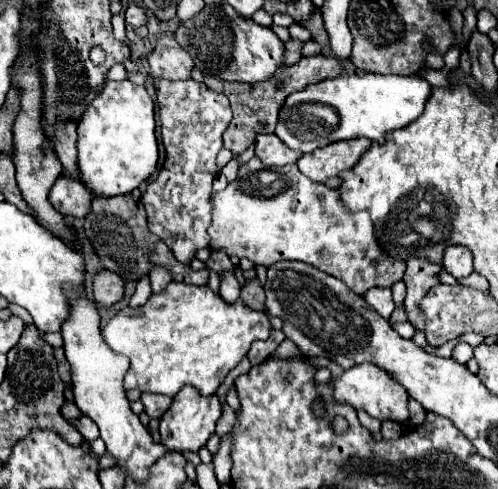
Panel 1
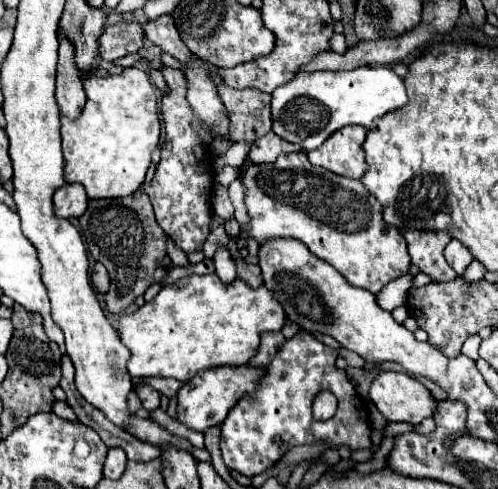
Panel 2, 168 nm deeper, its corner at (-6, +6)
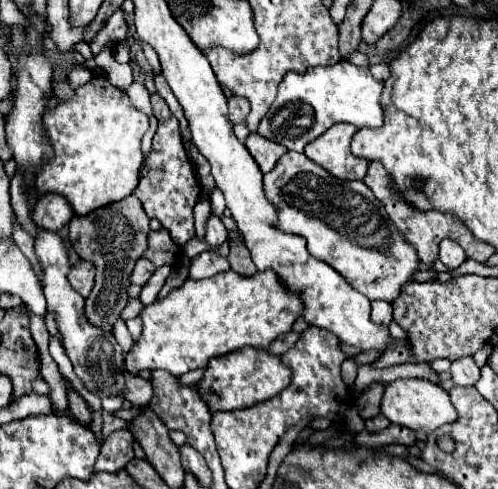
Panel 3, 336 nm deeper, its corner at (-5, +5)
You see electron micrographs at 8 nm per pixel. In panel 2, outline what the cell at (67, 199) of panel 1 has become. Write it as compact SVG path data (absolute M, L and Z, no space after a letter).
M64 184L54 192L54 214L60 218L78 218L88 206L82 184Z

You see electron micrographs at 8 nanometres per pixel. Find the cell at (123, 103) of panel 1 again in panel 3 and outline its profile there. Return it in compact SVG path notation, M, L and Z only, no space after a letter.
M93 77L77 89L77 95L69 103L59 103L55 109L45 113L45 127L55 149L55 159L45 167L45 171L41 171L41 175L37 175L37 187L41 187L41 193L61 193L71 201L77 215L85 215L105 203L121 201L135 191L139 169L143 165L141 139L149 129L149 117L131 103L125 91L109 85L105 77Z

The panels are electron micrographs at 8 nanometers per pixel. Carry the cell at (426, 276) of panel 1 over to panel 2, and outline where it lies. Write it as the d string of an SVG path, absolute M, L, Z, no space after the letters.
M400 230L408 242L412 264L430 274L434 282L452 280L454 270L444 260L444 246L452 240L450 232L426 232L426 230Z

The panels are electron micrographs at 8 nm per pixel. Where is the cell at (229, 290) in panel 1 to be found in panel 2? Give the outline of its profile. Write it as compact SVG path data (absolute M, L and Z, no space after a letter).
M218 244L216 252L214 252L214 264L216 264L216 274L220 276L222 282L232 282L236 278L236 266L234 266L234 260L228 252L228 248L224 244Z

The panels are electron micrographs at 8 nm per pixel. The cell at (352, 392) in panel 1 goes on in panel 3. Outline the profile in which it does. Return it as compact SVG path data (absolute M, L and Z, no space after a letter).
M397 379L387 383L381 399L381 415L385 415L391 423L425 433L431 433L437 427L457 419L457 411L449 401L449 393L427 379Z

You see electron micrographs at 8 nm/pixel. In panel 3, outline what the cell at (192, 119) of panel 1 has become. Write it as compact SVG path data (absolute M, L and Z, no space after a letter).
M157 93L151 95L151 105L153 105L153 113L159 121L159 127L153 137L153 149L141 167L139 185L133 191L133 195L137 195L137 199L143 203L143 209L149 215L149 219L159 219L161 225L169 231L171 239L177 245L185 245L189 239L195 237L193 207L199 201L201 185L197 181L193 165L187 157L187 151L183 147L179 121L175 119L175 115L169 111L167 103Z

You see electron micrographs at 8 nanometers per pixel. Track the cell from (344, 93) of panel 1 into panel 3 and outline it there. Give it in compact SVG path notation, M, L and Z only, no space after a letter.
M339 61L331 67L313 67L305 73L289 73L283 77L277 99L267 115L261 119L257 133L285 145L289 151L299 151L323 135L335 123L351 123L359 129L377 129L383 126L380 104L385 83L375 79L369 67L357 67L349 61Z

